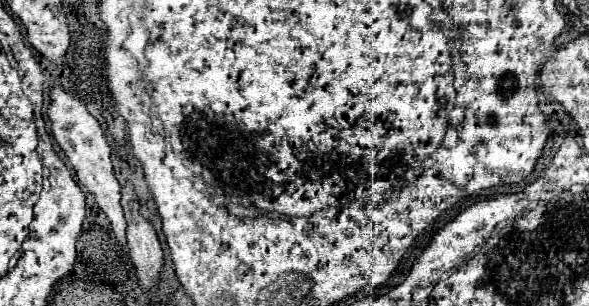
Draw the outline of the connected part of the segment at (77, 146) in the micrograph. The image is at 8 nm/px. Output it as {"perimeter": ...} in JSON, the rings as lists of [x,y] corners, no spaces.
{"perimeter":[[[60,84],[52,86],[50,100],[52,102],[50,102],[50,108],[48,108],[48,118],[50,118],[52,134],[54,134],[56,142],[66,152],[70,164],[76,170],[80,184],[96,196],[96,204],[106,212],[108,218],[112,218],[112,230],[114,230],[116,238],[120,240],[120,244],[124,246],[126,244],[126,238],[124,238],[126,220],[124,220],[122,206],[120,206],[120,184],[114,176],[112,162],[110,162],[110,146],[106,142],[106,136],[104,136],[98,120],[86,110],[84,102],[70,96]]]}

